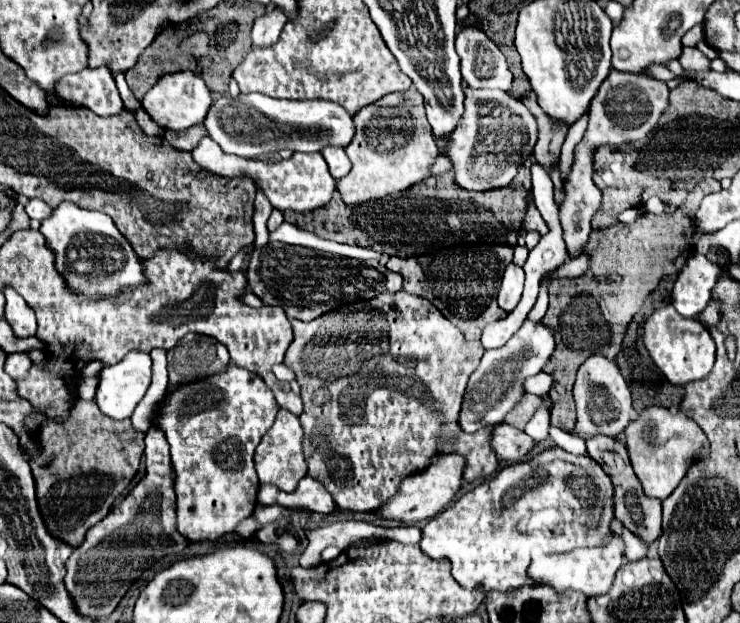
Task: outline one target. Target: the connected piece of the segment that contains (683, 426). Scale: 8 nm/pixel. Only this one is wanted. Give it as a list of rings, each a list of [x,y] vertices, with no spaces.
[[[664,406],[644,408],[638,414],[638,418],[626,426],[624,440],[634,472],[642,482],[644,494],[658,500],[664,500],[674,492],[674,488],[686,476],[688,468],[700,458],[702,450],[704,458],[710,454],[710,442],[704,430],[682,408],[664,408]]]

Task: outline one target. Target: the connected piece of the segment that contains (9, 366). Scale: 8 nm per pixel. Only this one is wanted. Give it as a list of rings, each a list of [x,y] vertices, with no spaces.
[[[16,352],[16,354],[8,354],[8,360],[6,360],[6,372],[18,382],[22,378],[26,378],[28,370],[32,366],[32,360],[26,352]]]

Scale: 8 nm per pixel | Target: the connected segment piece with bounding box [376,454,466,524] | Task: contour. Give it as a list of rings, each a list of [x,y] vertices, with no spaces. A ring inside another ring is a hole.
[[[460,454],[438,456],[434,458],[432,466],[428,466],[428,470],[424,470],[422,474],[414,474],[414,478],[406,478],[406,482],[402,482],[402,486],[398,488],[398,494],[390,498],[390,502],[382,510],[376,512],[384,518],[394,518],[404,524],[418,524],[422,520],[432,520],[448,504],[452,504],[454,496],[462,488],[464,468],[466,468],[466,458]]]

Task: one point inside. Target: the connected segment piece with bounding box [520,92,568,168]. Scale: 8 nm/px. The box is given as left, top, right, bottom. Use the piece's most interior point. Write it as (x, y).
(551, 134)

